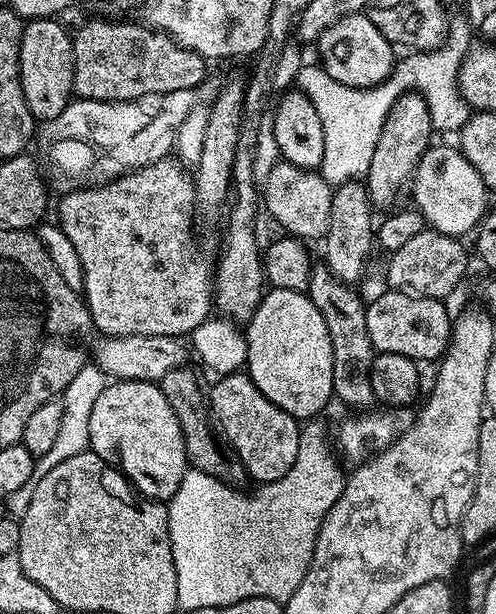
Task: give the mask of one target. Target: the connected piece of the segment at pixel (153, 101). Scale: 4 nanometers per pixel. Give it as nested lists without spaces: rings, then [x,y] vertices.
[[[181,87],[168,93],[148,93],[139,99],[115,103],[75,98],[62,113],[45,120],[39,126],[38,135],[47,144],[58,141],[82,144],[94,155],[89,178],[94,181],[116,179],[128,171],[165,159],[173,152],[174,133],[184,117],[199,106],[198,94],[193,87]]]

